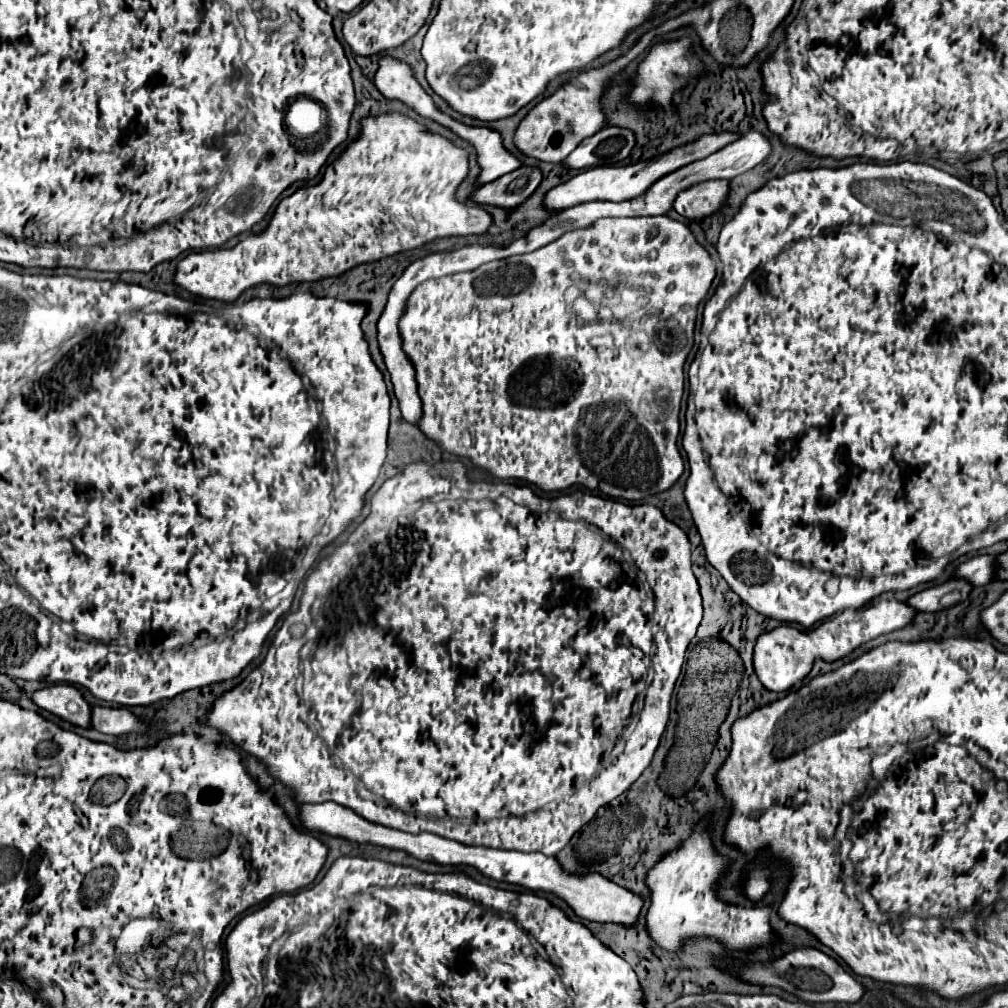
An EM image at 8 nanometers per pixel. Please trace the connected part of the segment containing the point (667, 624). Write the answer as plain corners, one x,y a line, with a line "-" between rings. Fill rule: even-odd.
442,461
442,462
441,462
441,463
437,463
437,465
427,465
427,463
411,463
411,465
407,465
407,467
405,467
405,469
403,469
403,473
399,473
399,475
397,475
397,477
393,477
393,479
387,479
387,481
385,481
385,483
383,483
383,485
381,485
381,489
379,489
379,491
377,491
377,493
375,493
375,495
373,495
373,499
371,499
371,509
370,509
370,513
369,513
369,517
367,517
367,519
365,519
365,521
363,521
363,523
360,523
360,524
359,524
359,525
358,525
358,526
357,526
357,528
355,528
355,531
353,531
353,533
351,533
351,537
349,537
349,538
348,538
348,540
346,540
346,541
345,541
345,542
344,542
344,543
342,543
342,544
341,544
341,545
339,545
339,546
338,546
338,547
337,547
337,548
336,548
336,549
335,549
335,551
334,551
334,552
333,552
333,553
332,553
332,554
331,554
331,555
330,555
330,556
328,556
328,557
326,557
326,558
323,558
323,559
322,559
322,560
320,560
320,562
319,562
319,563
318,563
318,564
317,564
317,566
316,566
316,567
315,567
315,568
314,568
314,569
313,569
313,570
312,570
312,571
311,571
311,572
310,572
310,573
309,573
309,575
308,575
308,576
307,576
307,578
306,578
306,583
305,583
305,587
304,587
304,593
303,593
303,595
302,595
302,598
301,598
301,601
300,601
300,606
299,606
299,609
298,609
298,610
297,610
297,611
296,611
296,612
295,612
295,613
290,613
290,614
289,614
289,617
287,617
287,619
285,619
285,621
283,621
283,625
281,625
281,629
279,629
279,631
277,631
277,633
275,633
275,639
273,639
273,643
271,643
271,647
269,647
269,651
267,651
267,657
265,657
265,661
263,661
263,663
261,663
261,665
259,665
259,667
257,667
257,669
255,669
255,671
251,671
251,673
249,673
249,675
247,675
247,679
245,679
245,681
243,681
243,683
241,683
241,685
237,685
237,687
235,687
235,689
233,689
233,691
229,691
229,693
223,693
223,695
221,695
221,697
219,697
219,699
217,699
217,701
215,701
215,703
213,703
213,709
211,709
211,713
209,713
209,725
213,725
213,727
217,727
217,729
221,729
221,731
223,731
223,733
225,733
225,735
229,735
229,737
231,737
231,739
233,739
233,743
235,743
235,745
237,745
237,747
241,747
241,749
245,749
245,751
247,751
247,753
251,753
251,755
255,755
255,757
257,757
257,759
259,759
259,761
261,761
261,763
265,763
265,765
267,765
267,767
269,767
269,773
271,773
271,775
273,775
273,777
277,777
277,779
279,779
279,781
283,781
283,783
285,783
285,785
287,785
287,787
293,787
293,789
295,789
295,797
297,797
297,801
299,801
299,803
319,803
319,801
335,801
335,803
339,803
339,805
343,805
343,807
347,807
347,809
353,809
353,811
355,811
355,813
359,813
359,815
361,815
361,817
365,817
365,819
367,819
367,821
375,821
375,823
377,823
377,825
387,825
387,827
393,827
393,829
403,829
403,831
405,831
405,833
421,833
421,831
427,831
427,833
435,833
435,835
441,835
441,837
447,837
447,839
455,839
455,841
459,841
459,843
465,843
465,845
483,845
483,847
491,847
491,849
507,849
507,851
523,851
523,853
533,853
533,851
537,851
537,853
543,853
543,855
549,855
549,857
555,857
555,855
557,855
557,853
559,853
559,851
561,851
561,849
563,849
563,847
565,847
565,845
567,845
567,843
569,843
569,839
571,839
571,837
573,837
573,835
575,835
575,833
577,833
577,831
579,831
579,829
581,829
581,827
583,827
583,825
585,825
585,823
587,823
587,821
591,821
591,817
595,817
595,813
597,813
597,809
599,809
599,807
603,807
603,805
605,805
605,803
609,803
609,801
611,801
611,799
615,799
615,797
619,797
619,795
621,795
621,793
625,793
625,791
627,791
627,789
629,789
629,787
631,787
631,783
633,783
633,781
635,781
635,779
637,779
637,777
639,777
639,775
641,775
641,773
643,773
643,771
645,771
645,769
647,769
647,767
649,767
649,763
651,763
651,759
653,759
653,753
655,753
655,749
657,749
657,745
659,745
659,739
661,739
661,735
663,735
663,731
665,731
665,725
667,725
667,721
669,721
669,703
671,703
671,693
673,693
673,687
675,687
675,681
677,681
677,677
679,677
679,673
681,673
681,665
683,665
683,661
685,661
685,651
687,651
687,647
689,647
689,643
691,643
691,641
693,641
693,637
695,637
695,631
697,631
697,627
699,627
699,621
701,621
701,613
703,613
703,609
701,609
701,595
699,595
699,585
697,585
697,579
695,579
695,575
693,575
693,571
691,571
691,543
689,543
689,539
687,539
687,535
685,535
685,531
683,531
683,529
679,529
679,527
677,527
677,525
675,525
675,523
671,523
671,521
667,521
667,519
665,519
665,517
663,517
663,513
661,513
661,511
659,511
659,509
657,509
657,507
655,507
655,505
649,505
649,503
645,503
645,505
635,505
635,507
631,507
631,505
625,505
625,503
619,503
619,501
615,501
615,499
603,499
603,497
597,497
597,495
587,495
587,493
581,493
581,491
577,491
577,493
573,493
573,495
561,495
561,497
557,497
557,499
551,499
551,501
547,501
547,499
539,499
539,496
537,496
537,495
536,495
536,494
535,494
535,493
533,493
533,489
532,489
532,488
531,488
531,487
530,487
530,486
515,486
515,485
513,485
513,484
511,484
511,483
508,483
508,482
505,482
505,481
500,481
500,482
499,482
499,483
497,483
497,484
495,484
495,485
494,485
494,483
491,483
491,482
487,482
487,486
486,486
486,482
485,482
485,481
480,481
480,482
479,482
479,485
478,485
478,483
477,483
477,482
471,482
471,481
470,481
470,480
469,480
469,478
468,478
468,476
467,476
467,468
466,468
466,466
465,466
465,465
464,465
464,464
463,464
463,463
462,463
462,462
461,462
461,461
-
415,501
419,501
419,507
417,507
417,511
413,511
413,509
415,509
415,507
413,507
413,503
415,503
-
623,549
627,549
627,551
629,551
629,552
630,552
630,553
631,553
631,563
629,563
629,559
627,559
627,563
625,563
625,561
623,561
-
313,637
315,637
315,647
311,647
311,649
309,649
309,647
305,647
305,645
307,645
307,641
309,641
309,639
313,639

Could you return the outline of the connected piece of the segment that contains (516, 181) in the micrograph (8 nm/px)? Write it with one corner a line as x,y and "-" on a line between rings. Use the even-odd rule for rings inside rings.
519,167
501,179
495,179
475,189
469,199
479,205
513,209
523,203
541,183
541,171
537,167

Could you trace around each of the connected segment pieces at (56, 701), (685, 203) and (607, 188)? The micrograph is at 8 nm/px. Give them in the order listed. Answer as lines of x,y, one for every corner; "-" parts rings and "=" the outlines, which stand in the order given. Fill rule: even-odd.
51,685
51,687
39,689
31,695
31,701
37,707
41,707
73,725
79,725
79,727
91,725
89,703
83,699
79,689
75,689
73,685
=
723,179
697,183
695,187
689,187
677,195
673,209
687,219
693,219
693,221
703,219
715,213
725,203
725,197
729,193
727,189
729,189
729,183
=
735,133
703,135
701,139
697,139
691,145
677,147
677,149
673,149
669,153
663,153
663,155
657,155
657,157
653,157
649,161
639,161
639,163
627,165
627,167
593,167
593,169
587,169
587,171
571,177
569,181
553,187
547,193
543,205
547,205
547,209
551,209
551,211
563,211
563,209
569,209
573,205
581,205
581,203
589,203
589,201
627,201
627,199
639,197
643,191
649,189
651,183
655,183
663,175
669,175
671,171
675,171
675,169
679,169
683,165
689,165
693,161
709,157
711,153
715,153
721,147
729,145
737,137
739,135
735,135

